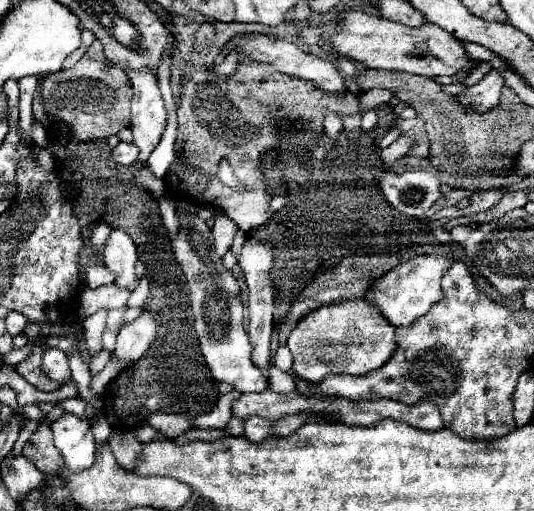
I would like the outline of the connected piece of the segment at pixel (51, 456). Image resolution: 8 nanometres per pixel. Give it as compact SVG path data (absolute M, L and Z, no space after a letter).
M39 425L39 429L31 435L27 445L23 447L23 455L31 459L43 475L59 473L65 467L61 453L53 445L53 435L49 425Z

